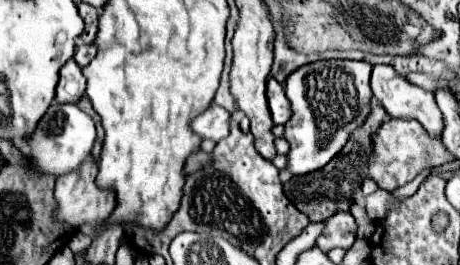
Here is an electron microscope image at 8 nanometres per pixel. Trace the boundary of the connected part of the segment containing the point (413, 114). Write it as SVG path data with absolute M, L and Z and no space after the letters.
M374 65L372 69L372 93L374 97L382 103L382 107L386 109L386 113L390 117L398 117L398 119L416 119L424 125L424 129L430 135L440 135L444 129L444 121L442 121L442 113L434 101L434 93L416 87L412 83L408 83L402 75L396 73L396 69L392 65Z

